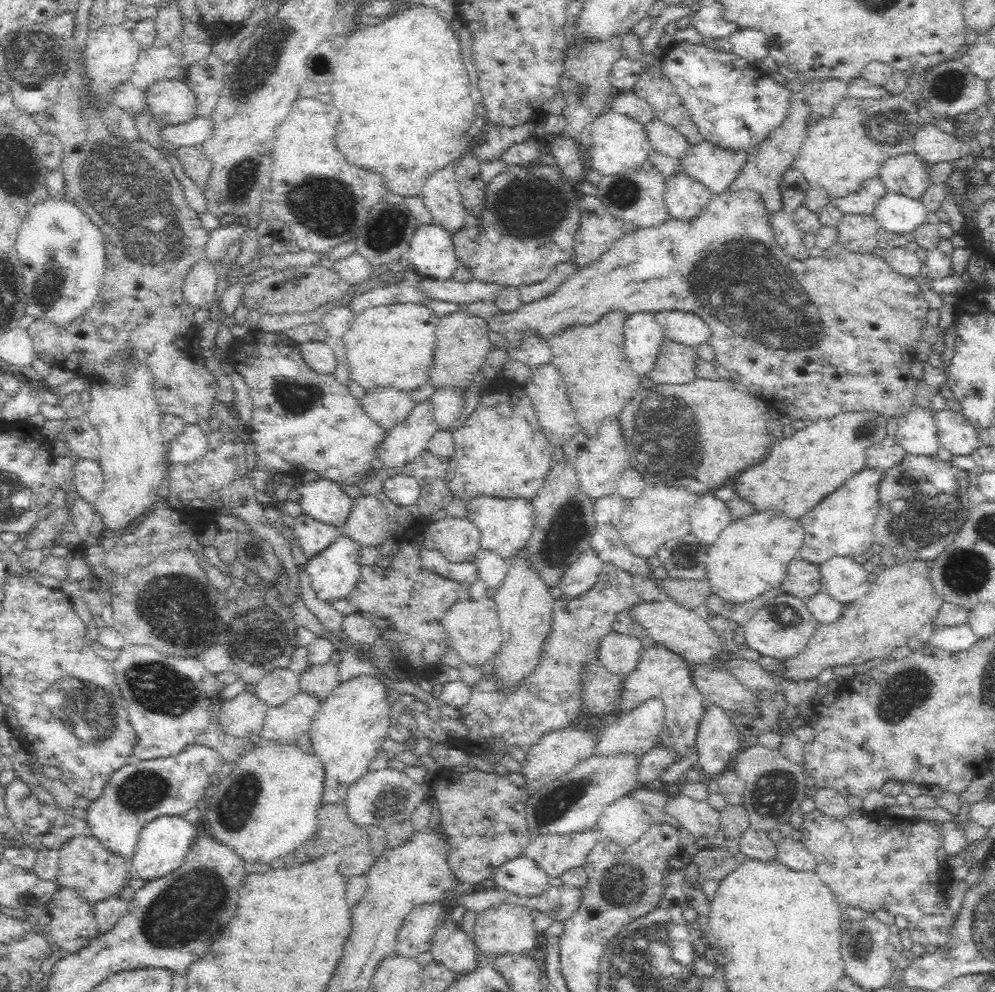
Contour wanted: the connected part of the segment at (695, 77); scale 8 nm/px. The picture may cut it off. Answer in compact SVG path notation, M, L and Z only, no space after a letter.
M688 40L666 42L665 53L660 63L662 66L659 66L659 70L662 71L663 77L674 87L675 94L688 110L705 141L728 149L749 151L763 139L768 138L768 134L786 116L788 100L796 91L792 87L778 84L771 76L761 71L758 65L736 56L730 49L713 50L702 43L694 44Z

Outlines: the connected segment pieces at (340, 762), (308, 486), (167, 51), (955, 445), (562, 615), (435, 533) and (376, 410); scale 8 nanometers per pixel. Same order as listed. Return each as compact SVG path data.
M354 676L332 690L311 722L308 732L311 748L322 758L326 767L323 805L345 800L350 786L368 771L369 764L378 754L378 748L388 738L388 728L394 724L388 689L384 682L374 676Z
M320 477L312 482L302 480L297 491L302 513L342 528L353 501L345 487L329 478Z
M169 45L154 46L146 51L140 51L129 82L142 92L146 92L152 84L160 80L179 78L180 61L177 52Z
M944 408L934 412L938 440L943 448L954 456L970 456L978 450L978 431L961 412Z
M604 562L598 582L592 590L588 590L578 598L562 595L554 602L550 634L544 641L539 663L528 676L519 683L515 683L514 686L503 686L496 671L493 670L490 674L482 673L480 679L471 688L470 700L456 712L456 717L466 726L466 732L468 732L465 737L466 742L472 744L470 755L478 756L491 765L500 764L502 758L520 759L512 754L514 750L522 748L528 751L528 748L534 746L544 734L568 728L582 721L586 713L583 703L585 691L582 672L587 665L598 663L598 650L600 650L602 638L614 632L613 625L616 616L623 611L632 611L634 606L643 602L634 592L632 578L629 572L613 566L610 562Z
M466 517L428 521L427 532L433 536L436 550L452 563L469 561L481 549L480 529Z
M394 387L366 389L361 404L368 416L390 430L402 422L412 410L417 395Z

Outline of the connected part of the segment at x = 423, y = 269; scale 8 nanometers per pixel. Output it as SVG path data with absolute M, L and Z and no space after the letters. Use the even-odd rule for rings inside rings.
M420 223L410 242L407 260L427 278L446 280L459 264L449 230L435 223Z

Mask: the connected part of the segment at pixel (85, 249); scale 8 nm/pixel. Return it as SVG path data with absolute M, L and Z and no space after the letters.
M46 195L42 201L34 203L30 210L27 210L26 216L22 220L18 228L18 242L16 242L16 250L18 250L18 256L20 256L20 262L22 262L22 276L24 278L24 304L26 304L26 315L32 316L36 319L45 318L50 319L52 323L56 325L67 325L70 321L79 317L82 313L85 313L94 304L98 296L99 290L103 286L103 278L105 276L105 262L106 262L106 249L103 239L103 231L90 222L88 216L82 212L82 210L70 201L68 197L64 195Z

